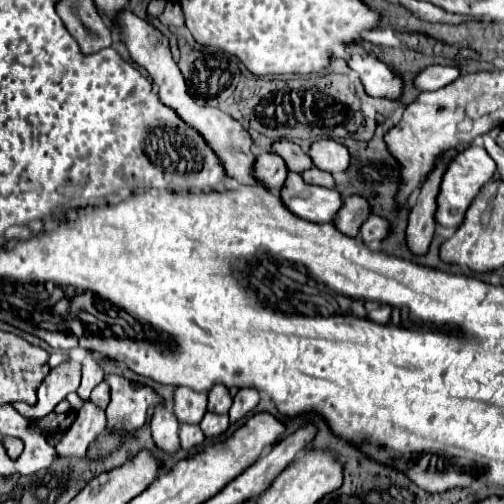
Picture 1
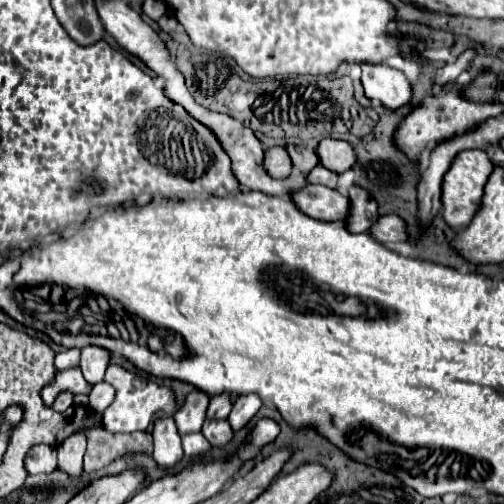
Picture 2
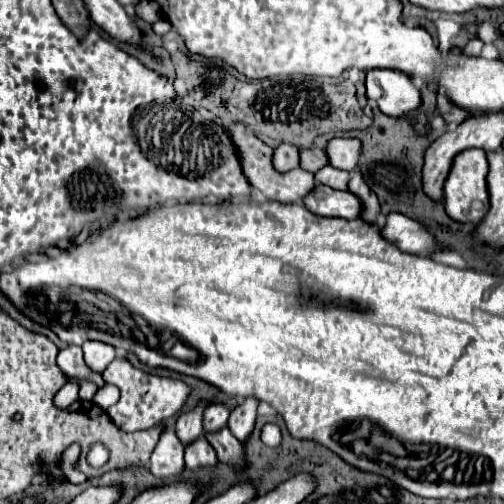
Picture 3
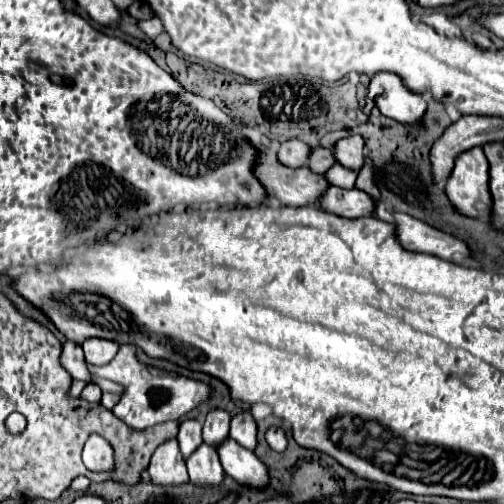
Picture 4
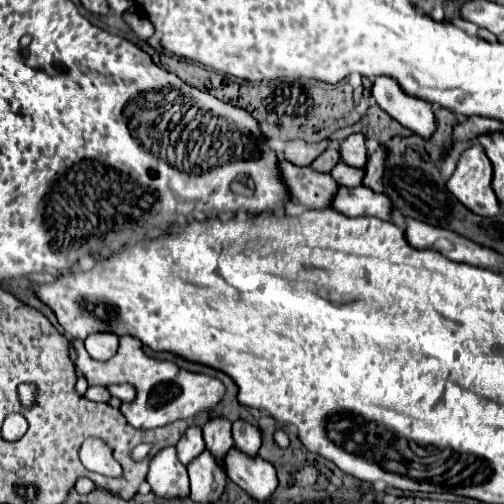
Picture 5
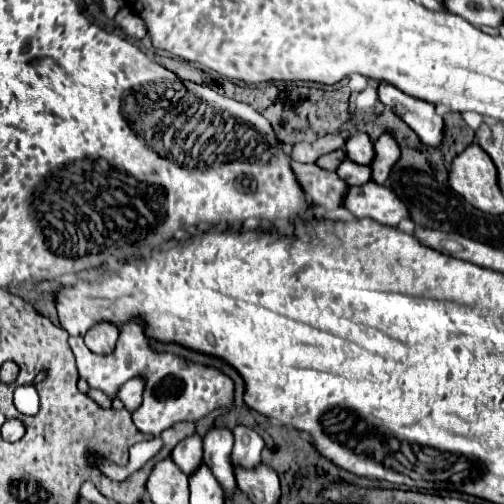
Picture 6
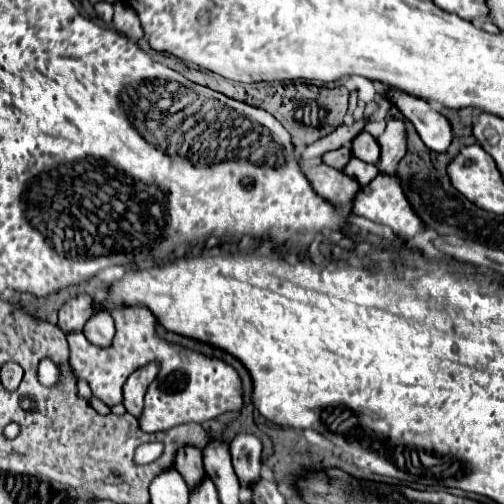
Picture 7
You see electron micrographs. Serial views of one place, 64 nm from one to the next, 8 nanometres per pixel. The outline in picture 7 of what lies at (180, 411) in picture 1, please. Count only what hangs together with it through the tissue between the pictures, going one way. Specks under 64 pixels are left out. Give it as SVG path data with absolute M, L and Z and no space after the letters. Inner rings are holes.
M184 446L176 452L174 468L184 476L186 484L194 488L204 478L204 466L202 466L202 452L196 446Z

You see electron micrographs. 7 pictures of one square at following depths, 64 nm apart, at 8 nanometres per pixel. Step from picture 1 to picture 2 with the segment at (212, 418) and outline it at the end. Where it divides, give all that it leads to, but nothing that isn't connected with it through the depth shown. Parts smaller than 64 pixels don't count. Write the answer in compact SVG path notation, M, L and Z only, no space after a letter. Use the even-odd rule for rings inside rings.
M206 418L204 426L202 426L202 434L212 446L224 446L232 440L232 428L230 428L228 420Z

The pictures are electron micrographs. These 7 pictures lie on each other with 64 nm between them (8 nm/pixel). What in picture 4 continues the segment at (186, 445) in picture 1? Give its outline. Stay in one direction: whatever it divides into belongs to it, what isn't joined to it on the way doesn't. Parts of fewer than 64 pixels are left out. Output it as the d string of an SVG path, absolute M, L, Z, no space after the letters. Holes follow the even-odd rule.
M202 442L192 456L186 458L186 466L188 466L188 474L190 480L194 484L202 484L202 486L216 486L222 482L224 478L224 470L222 464L218 460L218 452L216 448L212 448L210 444Z

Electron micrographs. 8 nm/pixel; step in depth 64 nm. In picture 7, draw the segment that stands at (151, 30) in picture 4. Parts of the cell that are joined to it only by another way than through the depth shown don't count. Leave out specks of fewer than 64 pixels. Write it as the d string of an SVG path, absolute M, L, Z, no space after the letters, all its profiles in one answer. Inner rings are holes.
M124 2L114 4L114 28L132 40L140 40L144 36L136 12L128 8Z

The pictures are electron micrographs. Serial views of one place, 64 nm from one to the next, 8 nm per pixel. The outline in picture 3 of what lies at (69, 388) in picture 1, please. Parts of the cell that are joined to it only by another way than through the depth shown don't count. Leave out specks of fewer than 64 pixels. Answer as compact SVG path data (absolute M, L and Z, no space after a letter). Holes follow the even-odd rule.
M66 376L66 378L68 378L68 382L76 382L80 386L80 400L92 400L92 396L98 390L98 386L94 382L90 382L90 380L76 380L72 376Z

